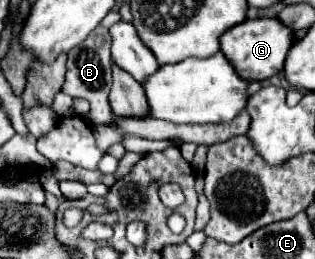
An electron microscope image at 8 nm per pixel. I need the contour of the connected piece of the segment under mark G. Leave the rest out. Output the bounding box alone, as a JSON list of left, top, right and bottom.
[220,18,292,82]

